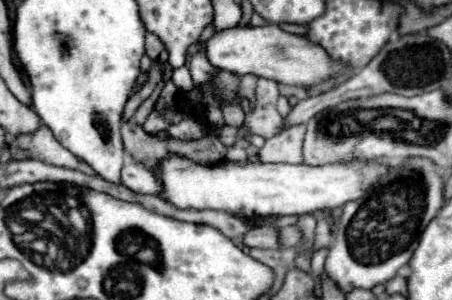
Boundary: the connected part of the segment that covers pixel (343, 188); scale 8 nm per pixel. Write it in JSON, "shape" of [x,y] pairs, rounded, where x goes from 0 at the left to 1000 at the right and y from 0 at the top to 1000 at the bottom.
{"shape":[[[376,513],[358,527],[341,587],[358,607],[354,660],[376,673],[398,700],[487,700],[531,727],[562,720],[637,720],[637,713],[677,713],[712,693],[761,687],[779,660],[796,660],[805,633],[845,567],[836,553],[805,547],[721,547],[721,553],[677,553],[677,547],[584,547],[544,533],[535,547],[500,533],[469,553],[429,540],[412,520]]]}

